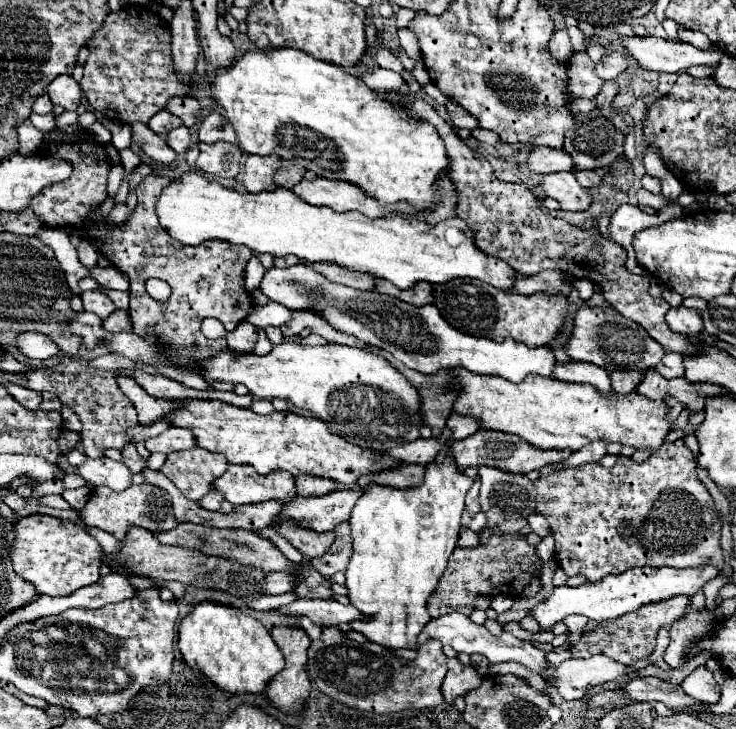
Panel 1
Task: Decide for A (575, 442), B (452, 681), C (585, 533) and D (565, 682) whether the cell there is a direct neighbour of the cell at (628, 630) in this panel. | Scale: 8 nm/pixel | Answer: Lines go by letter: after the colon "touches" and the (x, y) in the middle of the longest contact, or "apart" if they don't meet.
A: apart
B: apart
C: apart
D: touches (604, 655)

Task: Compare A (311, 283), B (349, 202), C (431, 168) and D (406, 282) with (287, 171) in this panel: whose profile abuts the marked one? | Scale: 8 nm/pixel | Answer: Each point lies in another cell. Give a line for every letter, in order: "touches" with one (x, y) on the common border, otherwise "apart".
A: apart
B: touches (296, 183)
C: touches (294, 163)
D: touches (284, 188)

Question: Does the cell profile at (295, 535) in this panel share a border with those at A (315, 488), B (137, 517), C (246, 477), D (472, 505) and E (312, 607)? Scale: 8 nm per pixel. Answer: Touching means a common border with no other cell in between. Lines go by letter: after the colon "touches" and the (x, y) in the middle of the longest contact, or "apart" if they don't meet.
A: apart
B: apart
C: apart
D: apart
E: apart

